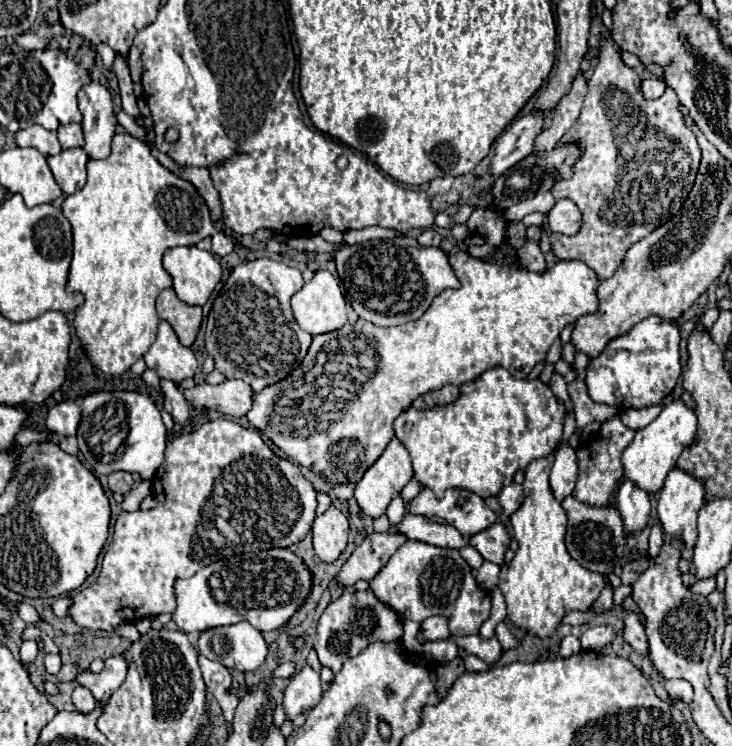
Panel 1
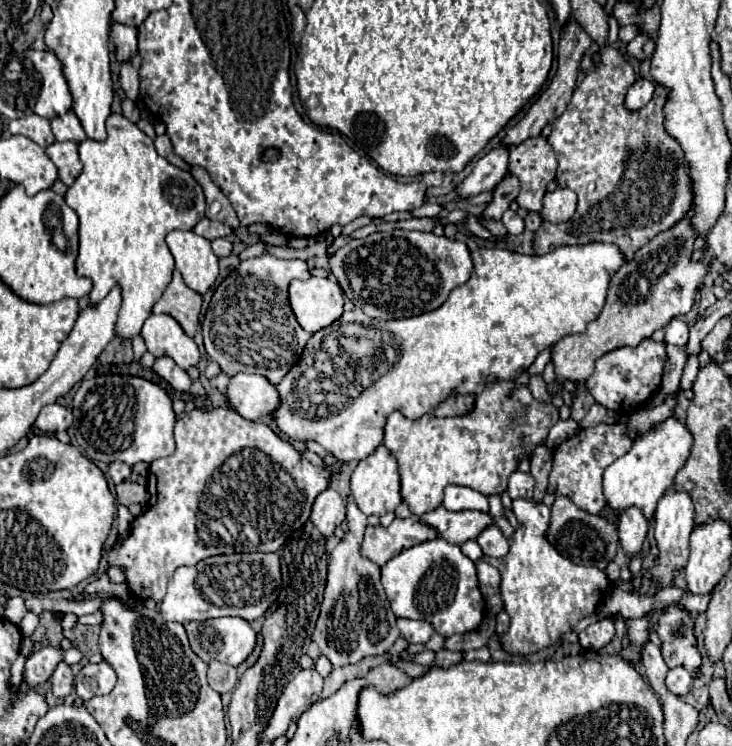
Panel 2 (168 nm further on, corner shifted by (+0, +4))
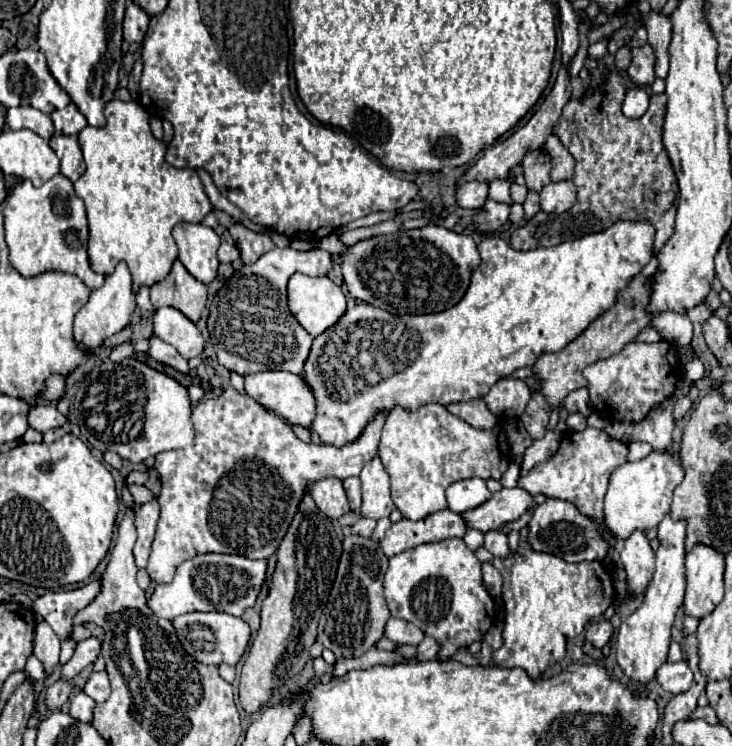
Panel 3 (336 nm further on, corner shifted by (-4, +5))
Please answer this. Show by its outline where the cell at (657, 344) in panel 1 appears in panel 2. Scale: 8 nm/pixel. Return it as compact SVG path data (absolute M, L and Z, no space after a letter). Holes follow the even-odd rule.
M644 339L638 347L614 349L596 361L594 373L586 379L586 389L606 409L612 411L638 409L644 403L648 403L656 393L656 389L660 387L666 359L668 359L666 345L656 343L652 339Z

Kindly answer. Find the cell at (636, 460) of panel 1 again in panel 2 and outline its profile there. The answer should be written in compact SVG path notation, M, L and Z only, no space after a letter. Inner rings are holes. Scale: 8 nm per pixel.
M670 417L668 421L664 421L664 425L656 425L652 433L638 437L632 449L624 457L616 459L604 471L602 485L604 485L606 503L616 513L622 513L630 507L638 507L646 515L646 519L652 519L658 499L674 485L674 477L688 461L690 449L692 449L692 435L688 433L684 423Z

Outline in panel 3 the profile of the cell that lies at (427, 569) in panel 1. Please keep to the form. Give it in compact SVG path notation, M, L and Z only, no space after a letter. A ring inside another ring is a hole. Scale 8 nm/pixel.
M462 538L420 544L390 558L384 594L392 616L416 624L442 644L438 658L450 658L458 648L482 640L494 620L494 600L482 582L482 562Z

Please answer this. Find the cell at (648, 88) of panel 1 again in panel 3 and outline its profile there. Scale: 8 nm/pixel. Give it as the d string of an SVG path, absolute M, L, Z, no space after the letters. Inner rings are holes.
M632 86L626 92L624 104L622 104L622 112L628 118L642 118L644 112L648 110L648 104L650 104L648 90L644 86Z

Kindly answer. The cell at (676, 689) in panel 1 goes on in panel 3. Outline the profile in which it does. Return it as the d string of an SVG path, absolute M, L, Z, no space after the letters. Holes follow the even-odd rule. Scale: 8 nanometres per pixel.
M680 660L680 662L664 662L658 672L656 672L656 680L660 682L660 686L666 690L666 692L672 692L672 694L682 694L686 692L690 686L692 686L692 680L694 680L694 674L688 666L686 660Z

